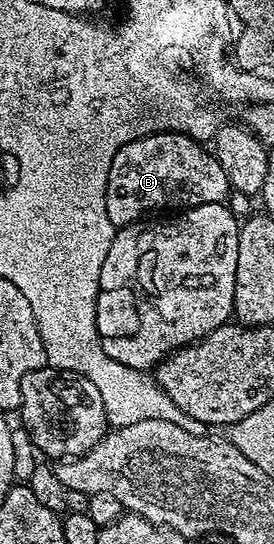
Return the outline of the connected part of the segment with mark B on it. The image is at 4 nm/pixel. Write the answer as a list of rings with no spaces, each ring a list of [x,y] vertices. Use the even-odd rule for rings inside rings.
[[[153,132],[149,136],[143,136],[139,140],[129,142],[125,146],[121,146],[121,150],[117,150],[117,154],[113,158],[113,166],[109,166],[109,178],[107,179],[107,185],[105,186],[105,214],[109,214],[109,222],[113,222],[113,226],[118,230],[124,228],[126,224],[133,224],[142,221],[150,208],[175,208],[171,210],[182,210],[184,208],[196,208],[202,204],[221,204],[228,198],[227,195],[232,195],[233,189],[229,178],[225,174],[225,170],[221,170],[221,162],[217,162],[214,151],[208,150],[207,152],[202,143],[193,138],[189,138],[185,134],[180,132]]]

